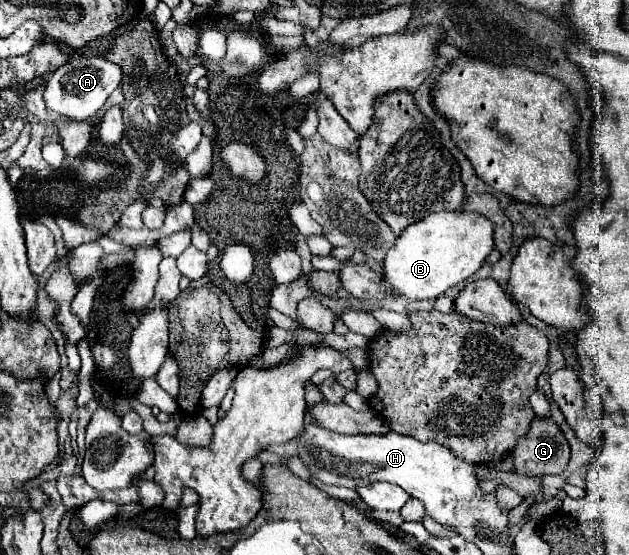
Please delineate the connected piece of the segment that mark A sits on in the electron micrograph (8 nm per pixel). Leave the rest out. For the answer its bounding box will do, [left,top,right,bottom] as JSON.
[44,56,122,120]

